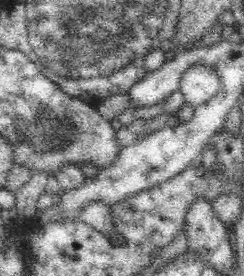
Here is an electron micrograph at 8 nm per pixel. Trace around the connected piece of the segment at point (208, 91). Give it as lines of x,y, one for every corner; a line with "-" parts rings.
196,63
186,69
179,80
179,92
183,94
184,102
194,109
214,98
219,86
219,76
216,71
202,63

